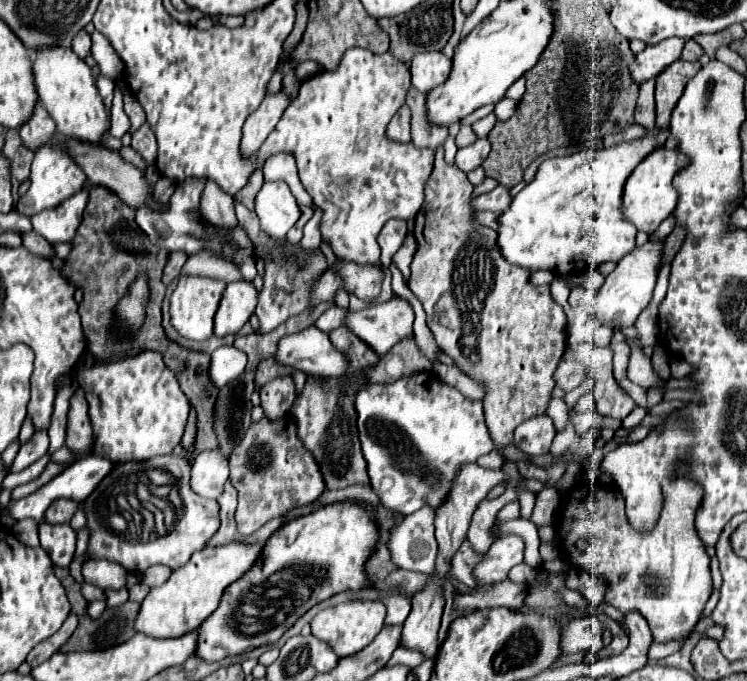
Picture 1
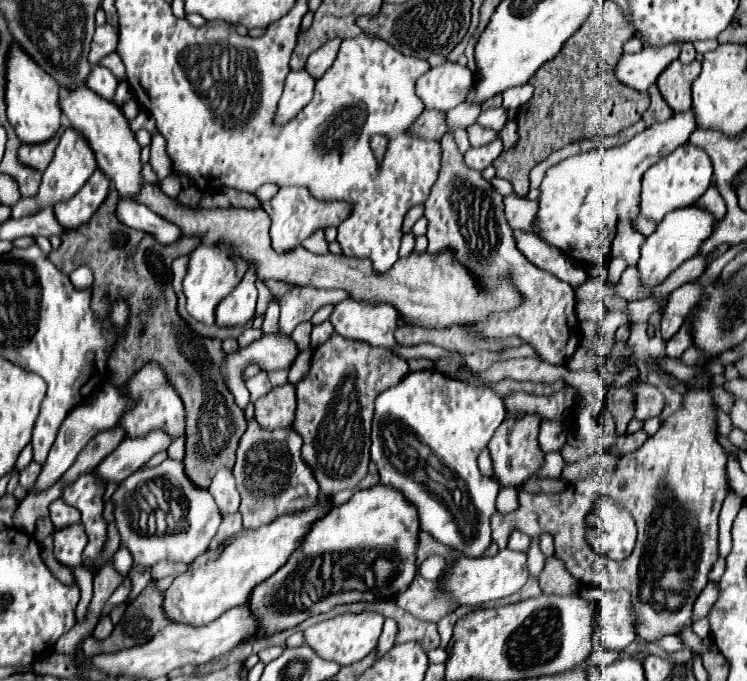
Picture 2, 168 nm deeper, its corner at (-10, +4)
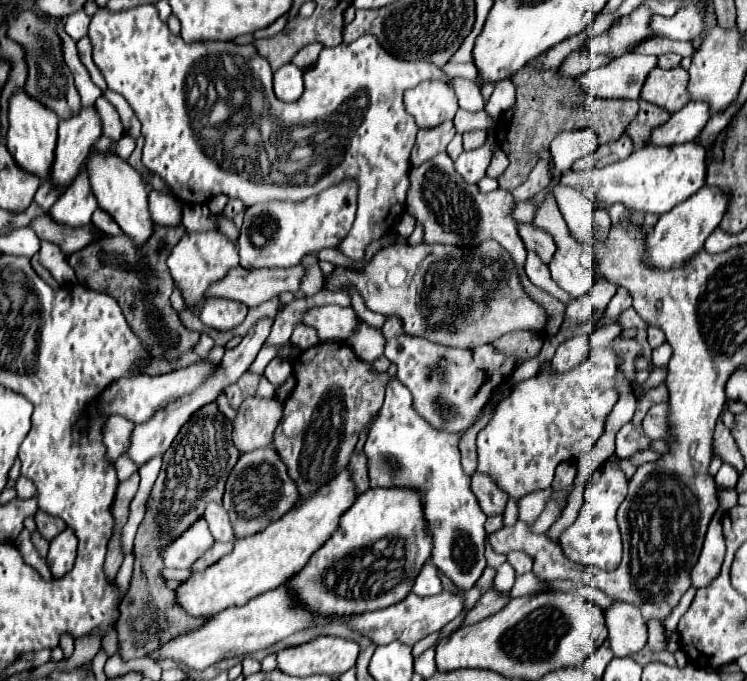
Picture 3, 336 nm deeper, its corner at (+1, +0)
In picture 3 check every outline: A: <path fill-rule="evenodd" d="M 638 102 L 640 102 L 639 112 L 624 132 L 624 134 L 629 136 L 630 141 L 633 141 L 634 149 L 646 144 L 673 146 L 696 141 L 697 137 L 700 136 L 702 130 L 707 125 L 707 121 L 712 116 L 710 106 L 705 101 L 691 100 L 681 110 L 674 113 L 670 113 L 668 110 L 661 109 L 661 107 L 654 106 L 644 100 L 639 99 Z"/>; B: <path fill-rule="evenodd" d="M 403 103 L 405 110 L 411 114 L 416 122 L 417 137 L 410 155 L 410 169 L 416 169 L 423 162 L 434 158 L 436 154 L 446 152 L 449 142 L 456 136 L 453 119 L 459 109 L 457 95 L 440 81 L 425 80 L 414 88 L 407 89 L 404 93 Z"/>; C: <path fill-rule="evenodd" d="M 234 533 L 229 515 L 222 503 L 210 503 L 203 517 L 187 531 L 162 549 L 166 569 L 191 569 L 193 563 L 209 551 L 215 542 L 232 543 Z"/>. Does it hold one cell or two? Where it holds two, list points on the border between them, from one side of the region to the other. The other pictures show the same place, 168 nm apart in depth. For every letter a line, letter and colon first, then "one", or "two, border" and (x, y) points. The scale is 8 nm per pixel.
A: two, border (672, 113), (664, 124), (660, 125), (650, 134), (648, 143)
B: two, border (451, 121), (443, 121), (434, 128), (417, 129)
C: two, border (201, 517), (205, 520), (209, 533), (216, 541)

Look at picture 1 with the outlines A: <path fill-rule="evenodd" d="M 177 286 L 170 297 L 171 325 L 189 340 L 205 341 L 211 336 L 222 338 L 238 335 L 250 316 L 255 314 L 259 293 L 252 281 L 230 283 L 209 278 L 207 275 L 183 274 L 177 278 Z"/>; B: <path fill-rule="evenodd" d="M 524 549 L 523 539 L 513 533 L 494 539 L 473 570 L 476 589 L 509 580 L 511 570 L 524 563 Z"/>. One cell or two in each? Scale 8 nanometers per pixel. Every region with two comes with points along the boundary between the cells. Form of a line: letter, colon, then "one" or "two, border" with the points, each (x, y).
A: two, border (227, 283), (213, 317), (213, 335)
B: one

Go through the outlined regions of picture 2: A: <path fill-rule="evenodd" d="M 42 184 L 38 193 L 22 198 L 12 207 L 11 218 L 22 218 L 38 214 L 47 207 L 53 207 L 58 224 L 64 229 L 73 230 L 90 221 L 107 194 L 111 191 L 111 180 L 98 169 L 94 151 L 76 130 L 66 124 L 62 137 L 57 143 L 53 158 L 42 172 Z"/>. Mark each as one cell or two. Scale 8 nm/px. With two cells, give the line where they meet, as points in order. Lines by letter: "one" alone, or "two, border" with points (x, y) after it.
A: two, border (97, 169), (71, 197), (59, 201), (53, 207)

